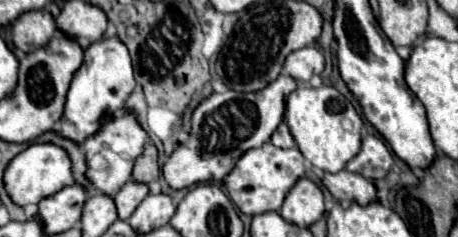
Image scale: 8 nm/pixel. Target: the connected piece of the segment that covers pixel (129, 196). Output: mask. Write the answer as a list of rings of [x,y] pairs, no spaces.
[[[129,180],[113,198],[115,206],[117,206],[117,216],[119,220],[127,220],[135,208],[141,204],[141,200],[149,194],[149,188],[145,184],[133,184],[133,180]]]

